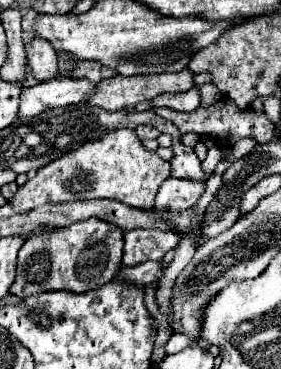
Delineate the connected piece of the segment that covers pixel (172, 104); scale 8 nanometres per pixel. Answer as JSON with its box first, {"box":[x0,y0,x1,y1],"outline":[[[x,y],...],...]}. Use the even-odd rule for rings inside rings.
{"box":[153,88,199,112],"outline":[[[191,88],[189,92],[177,92],[177,94],[161,94],[153,102],[153,108],[157,106],[167,106],[179,112],[193,112],[199,108],[199,90]]]}

